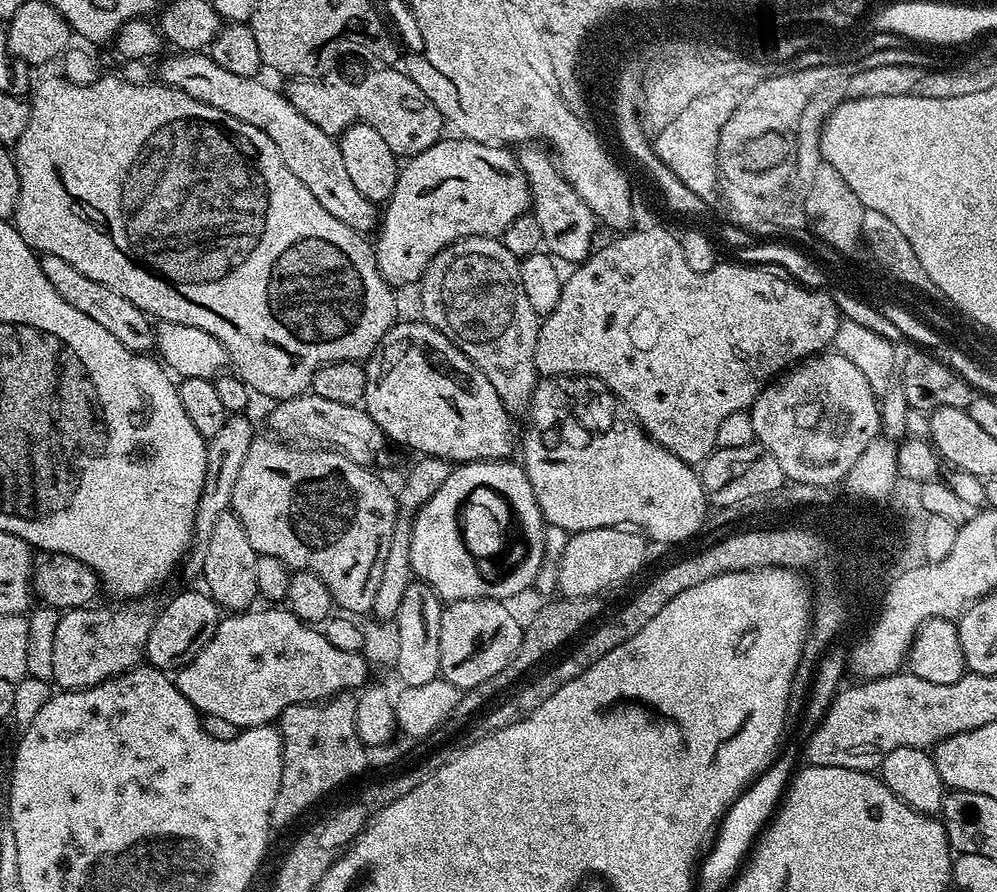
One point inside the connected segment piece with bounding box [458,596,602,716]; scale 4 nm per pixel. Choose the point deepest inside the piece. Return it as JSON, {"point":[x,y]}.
{"point":[553,624]}

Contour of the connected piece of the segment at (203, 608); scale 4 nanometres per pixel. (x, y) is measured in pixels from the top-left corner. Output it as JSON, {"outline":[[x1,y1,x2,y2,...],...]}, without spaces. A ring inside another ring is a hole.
{"outline":[[188,590,176,595,165,608,157,613,155,624,151,627,151,632,147,636,147,646,145,648,145,657,151,667,167,672,179,670,192,661,208,644,219,624,220,608,208,593,202,590,199,591]]}

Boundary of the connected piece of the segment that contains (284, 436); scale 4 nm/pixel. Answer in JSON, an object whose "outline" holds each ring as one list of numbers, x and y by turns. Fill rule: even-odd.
{"outline":[[311,392,292,396,272,406,268,426,275,437,298,446,323,446,344,452,361,467,371,467,384,456,388,439,363,407,331,401]]}

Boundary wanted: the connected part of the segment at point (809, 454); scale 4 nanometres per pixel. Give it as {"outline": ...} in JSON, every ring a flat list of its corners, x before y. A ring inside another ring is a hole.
{"outline":[[835,350,817,352,773,379,762,389,750,411,760,447,778,458,778,466,782,466,791,483,839,485,859,456,882,432,878,396,872,392,870,382,849,358]]}

